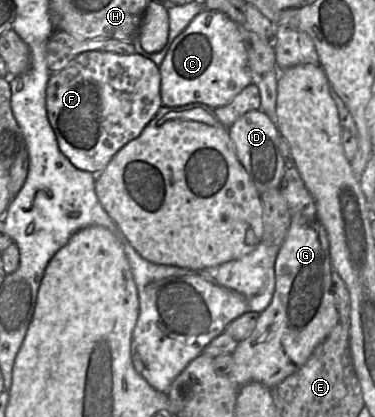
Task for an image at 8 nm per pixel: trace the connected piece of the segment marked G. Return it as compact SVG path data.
M292 214L285 240L279 247L275 260L275 290L270 304L259 314L253 332L239 342L232 353L233 366L228 376L239 389L249 382L260 382L272 389L306 363L315 348L325 340L339 323L340 315L332 283L327 232L321 222Z

